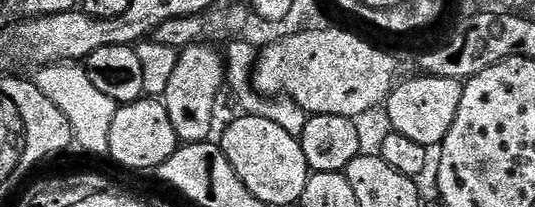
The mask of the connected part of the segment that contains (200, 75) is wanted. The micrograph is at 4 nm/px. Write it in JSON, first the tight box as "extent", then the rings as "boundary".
{"extent":[163,43,226,144],"boundary":[[[212,43],[192,44],[189,48],[180,49],[177,57],[175,71],[171,73],[171,79],[163,97],[163,103],[167,110],[167,116],[171,118],[171,124],[175,126],[175,134],[181,144],[204,144],[210,139],[213,132],[213,115],[217,112],[217,99],[226,87],[226,67],[222,53],[216,52]]]}

